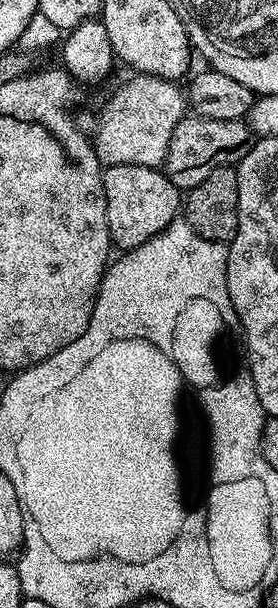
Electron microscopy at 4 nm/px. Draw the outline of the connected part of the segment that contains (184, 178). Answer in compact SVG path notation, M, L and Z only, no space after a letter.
M185 117L173 129L173 137L169 141L169 153L165 164L165 173L169 181L180 189L190 189L201 185L209 173L218 167L237 165L249 153L253 142L251 128L242 119L225 121L224 119L205 119L202 117Z

